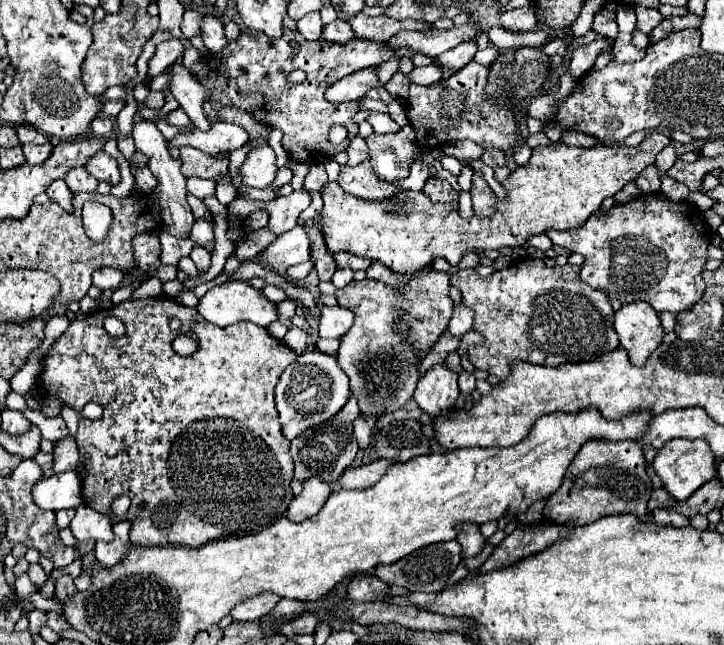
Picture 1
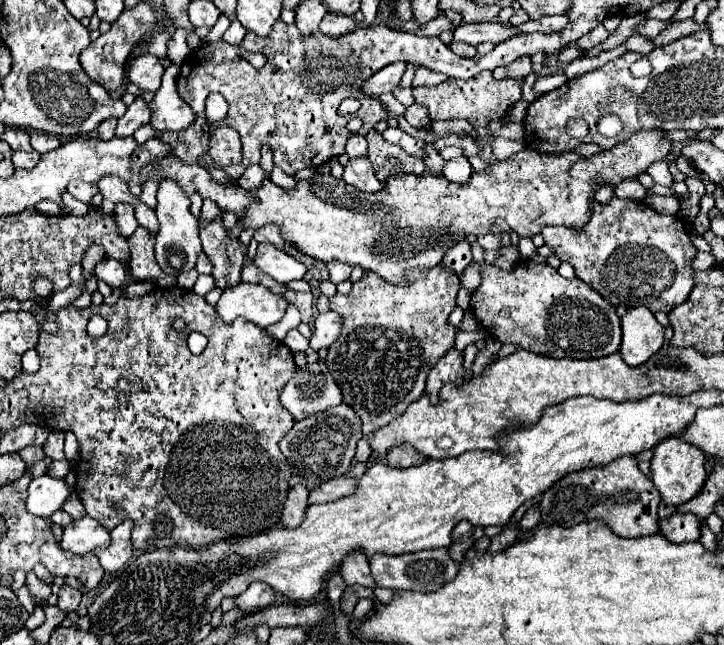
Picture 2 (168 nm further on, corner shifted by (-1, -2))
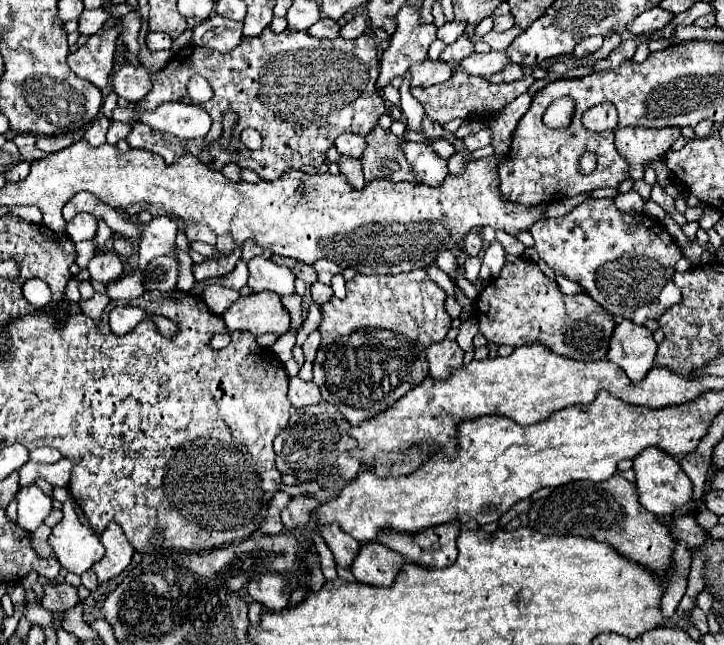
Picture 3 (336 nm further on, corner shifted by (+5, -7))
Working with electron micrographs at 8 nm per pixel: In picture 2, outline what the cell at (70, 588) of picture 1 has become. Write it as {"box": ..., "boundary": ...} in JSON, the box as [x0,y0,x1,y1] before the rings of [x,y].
{"box":[57,586,81,612],"boundary":[[[61,586],[61,592],[59,592],[59,602],[57,606],[63,610],[63,612],[75,612],[79,602],[81,602],[81,590],[75,590],[71,586]]]}

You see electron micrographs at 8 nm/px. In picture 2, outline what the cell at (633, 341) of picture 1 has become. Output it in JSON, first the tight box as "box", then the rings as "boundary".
{"box":[619,306,663,366],"boundary":[[[643,306],[627,310],[621,318],[621,328],[623,342],[619,352],[629,366],[645,364],[663,346],[663,326]]]}

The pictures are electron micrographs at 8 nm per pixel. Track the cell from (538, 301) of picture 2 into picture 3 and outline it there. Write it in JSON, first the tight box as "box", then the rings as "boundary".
{"box":[475,259,615,361],"boundary":[[[521,259],[517,263],[507,263],[499,277],[489,281],[485,289],[479,293],[475,299],[475,309],[477,309],[477,325],[479,331],[485,335],[489,343],[495,345],[511,345],[511,347],[521,347],[521,345],[535,345],[541,343],[543,347],[551,349],[555,355],[563,355],[575,361],[599,361],[607,355],[609,351],[609,339],[615,329],[613,315],[605,311],[593,297],[589,297],[585,291],[577,295],[565,295],[559,291],[557,283],[541,273],[537,263]]]}

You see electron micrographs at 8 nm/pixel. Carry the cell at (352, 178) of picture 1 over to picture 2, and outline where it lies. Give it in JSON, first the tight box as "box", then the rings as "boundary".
{"box":[343,156,383,192],"boundary":[[[367,156],[363,158],[355,158],[355,160],[349,160],[345,164],[345,172],[343,172],[343,180],[347,184],[353,184],[357,186],[359,190],[363,192],[377,192],[383,188],[383,184],[375,178],[375,172],[373,172],[373,166],[371,166],[371,160]]]}

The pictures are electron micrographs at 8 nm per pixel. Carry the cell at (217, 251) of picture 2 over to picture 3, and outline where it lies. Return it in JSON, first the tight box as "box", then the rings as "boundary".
{"box":[201,283,239,315],"boundary":[[[211,283],[211,285],[205,287],[201,297],[213,313],[221,315],[233,301],[239,299],[239,291],[231,289],[231,287],[225,287],[225,285],[219,285],[219,283]]]}

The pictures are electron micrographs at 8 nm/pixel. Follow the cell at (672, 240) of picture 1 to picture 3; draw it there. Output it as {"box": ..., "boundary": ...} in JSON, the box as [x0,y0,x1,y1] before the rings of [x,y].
{"box":[531,199,683,323],"boundary":[[[587,199],[571,213],[555,219],[537,221],[531,227],[535,249],[539,257],[559,275],[577,281],[603,309],[613,315],[621,315],[635,323],[659,319],[671,305],[681,303],[681,291],[673,283],[675,263],[683,257],[681,247],[665,231],[663,223],[647,215],[629,215],[617,209],[613,199]]]}

